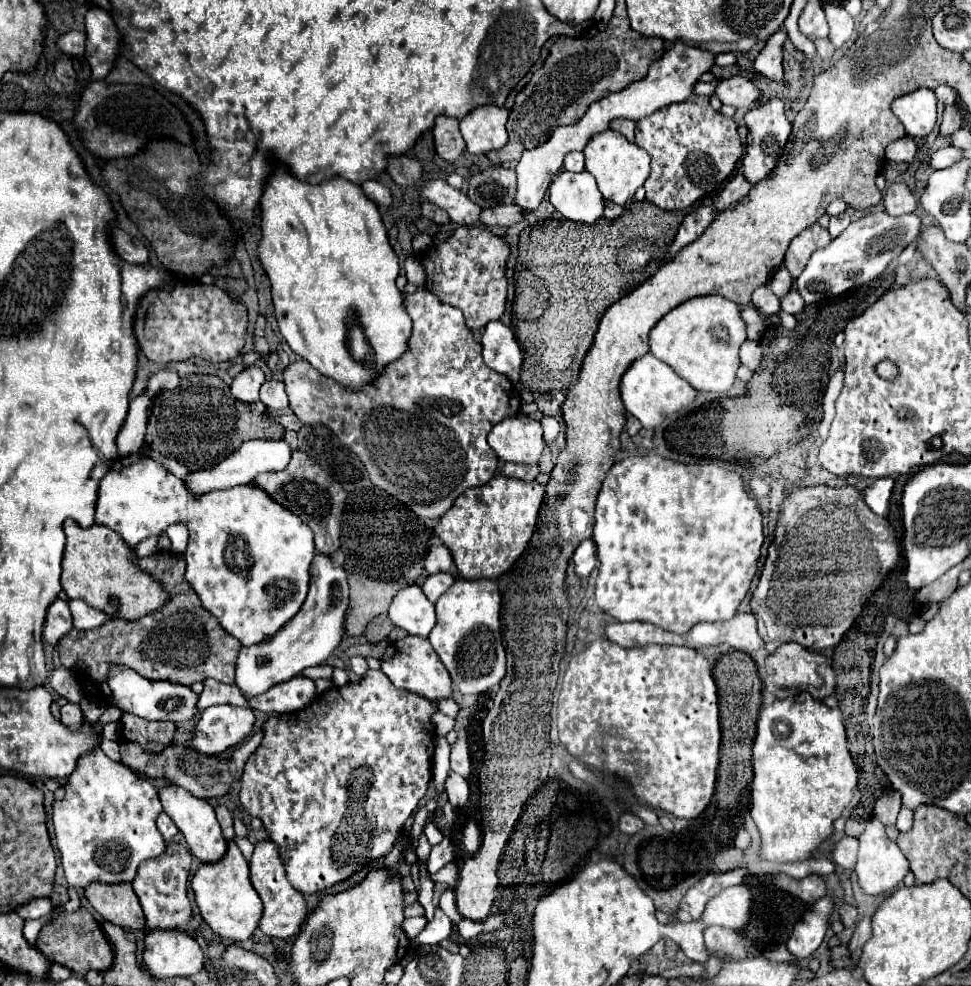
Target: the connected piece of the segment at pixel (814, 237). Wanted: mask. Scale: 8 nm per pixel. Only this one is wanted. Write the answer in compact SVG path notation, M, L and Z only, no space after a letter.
M817 222L811 224L807 230L803 230L801 234L797 234L791 240L789 250L785 254L785 268L791 272L793 278L797 278L803 272L813 250L819 250L819 248L827 246L829 242L831 242L831 236L829 236L827 228L821 228Z

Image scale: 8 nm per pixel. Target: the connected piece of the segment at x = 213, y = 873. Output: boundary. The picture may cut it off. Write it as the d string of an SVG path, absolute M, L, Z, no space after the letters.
M229 840L229 850L223 860L199 866L191 880L191 888L195 892L195 902L199 906L201 918L215 936L231 940L235 944L245 942L253 936L263 914L263 904L261 898L255 894L255 888L251 886L249 864L233 840Z

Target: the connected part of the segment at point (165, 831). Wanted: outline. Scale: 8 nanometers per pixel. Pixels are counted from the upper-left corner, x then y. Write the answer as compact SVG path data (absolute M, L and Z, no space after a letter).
M165 812L159 814L159 818L157 818L157 828L159 828L159 832L163 834L163 838L165 838L167 842L171 842L173 836L179 832L177 826L175 826L175 822L173 822Z

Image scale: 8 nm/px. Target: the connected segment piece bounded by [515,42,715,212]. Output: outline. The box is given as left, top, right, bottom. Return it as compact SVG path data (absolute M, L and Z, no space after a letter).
M675 42L675 46L668 50L649 66L649 74L639 80L639 82L631 82L631 86L627 86L621 92L611 94L609 98L603 98L599 102L593 102L585 116L577 122L577 124L569 124L569 126L559 126L551 138L531 150L525 150L519 164L517 164L517 196L515 202L519 206L523 206L525 210L535 210L539 206L539 202L545 196L545 190L551 184L551 178L563 168L563 158L565 154L573 152L573 150L583 150L587 146L587 142L595 136L607 130L609 122L615 118L627 118L627 120L641 120L645 116L649 116L651 112L673 104L673 102L683 102L693 94L693 86L697 84L699 76L703 72L707 72L715 62L715 54L705 52L701 48L695 46L687 46L683 42Z

